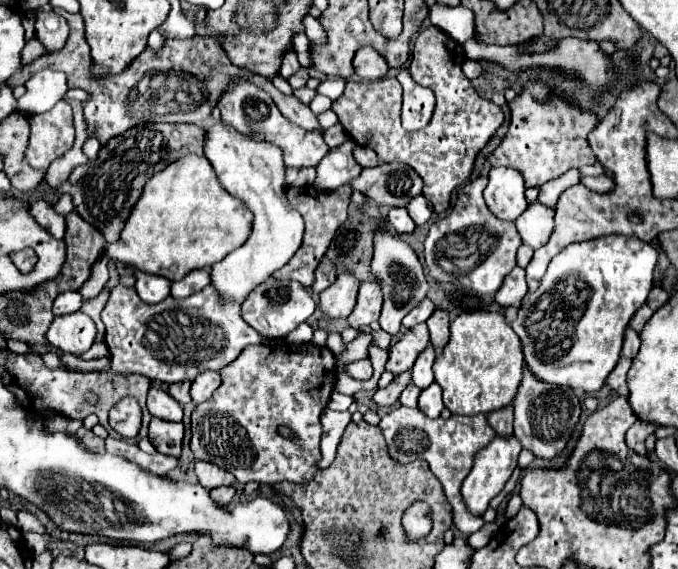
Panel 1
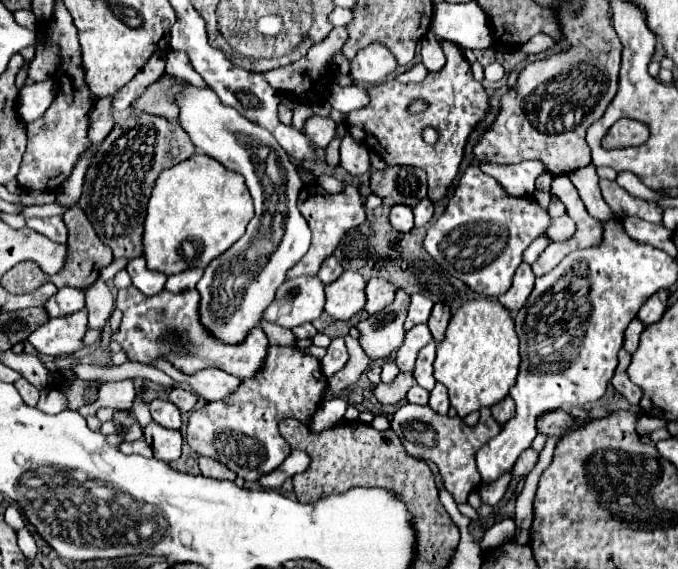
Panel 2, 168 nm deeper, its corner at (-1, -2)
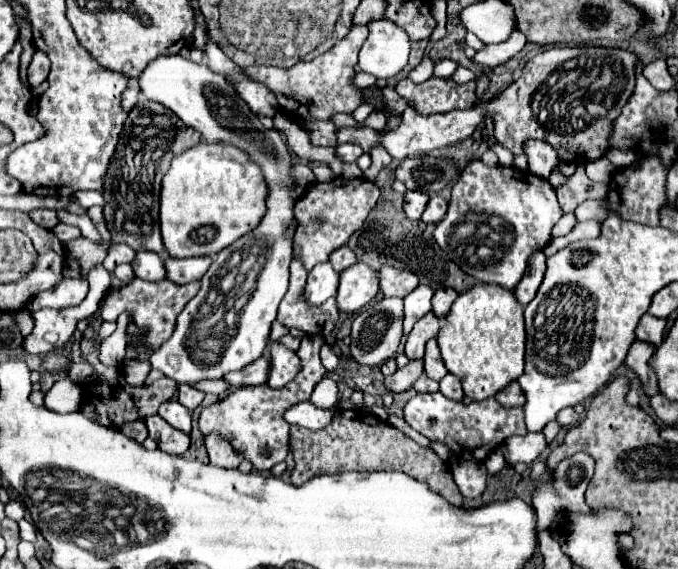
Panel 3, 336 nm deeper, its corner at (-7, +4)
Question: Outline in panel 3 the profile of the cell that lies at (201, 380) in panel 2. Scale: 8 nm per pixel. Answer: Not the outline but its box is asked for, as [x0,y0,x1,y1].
[225,356,269,388]

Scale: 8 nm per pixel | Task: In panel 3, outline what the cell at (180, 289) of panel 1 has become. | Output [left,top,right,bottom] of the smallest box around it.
[165,258,211,284]

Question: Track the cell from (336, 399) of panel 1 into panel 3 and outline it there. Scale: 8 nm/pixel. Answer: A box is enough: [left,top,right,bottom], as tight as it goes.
[283,402,337,430]

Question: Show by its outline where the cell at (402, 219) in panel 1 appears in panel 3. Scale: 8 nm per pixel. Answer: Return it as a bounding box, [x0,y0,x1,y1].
[403,190,429,220]

